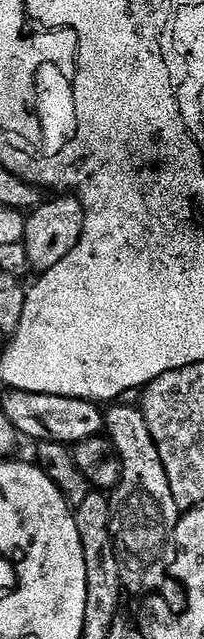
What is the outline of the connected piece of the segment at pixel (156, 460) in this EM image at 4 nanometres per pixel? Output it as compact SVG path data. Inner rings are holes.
M124 403L105 413L105 431L122 463L120 482L112 490L110 536L114 540L123 589L142 598L157 593L161 589L158 587L168 580L168 553L172 548L180 510L176 506L176 498L172 498L172 486L168 486L168 474L160 462L160 450L156 450L156 442L152 442L141 407L129 408Z

